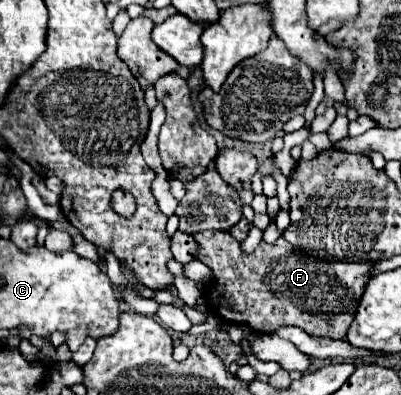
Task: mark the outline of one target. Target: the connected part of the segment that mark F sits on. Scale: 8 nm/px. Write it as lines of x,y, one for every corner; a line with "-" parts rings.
205,230
195,234
199,242
199,260
205,262
213,270
213,284
205,286
205,302
211,314
219,316
221,320
235,322
235,324
249,324
253,332
271,334
277,326
299,326
313,336
325,338
345,338
347,326
351,324
357,304
361,300
363,288
369,280
371,262
363,264
347,264
347,262
327,262
313,256
307,256
295,250
285,238
277,238
273,244
261,242
253,254
241,252
241,242
237,242
229,232
223,230

